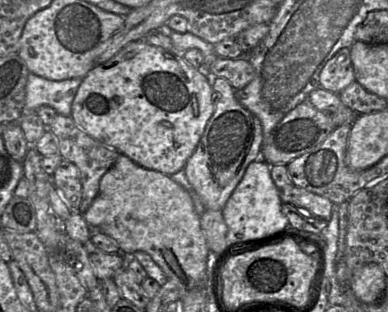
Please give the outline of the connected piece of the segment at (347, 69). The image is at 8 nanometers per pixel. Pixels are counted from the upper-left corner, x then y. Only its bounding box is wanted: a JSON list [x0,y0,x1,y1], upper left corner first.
[319,48,355,94]

